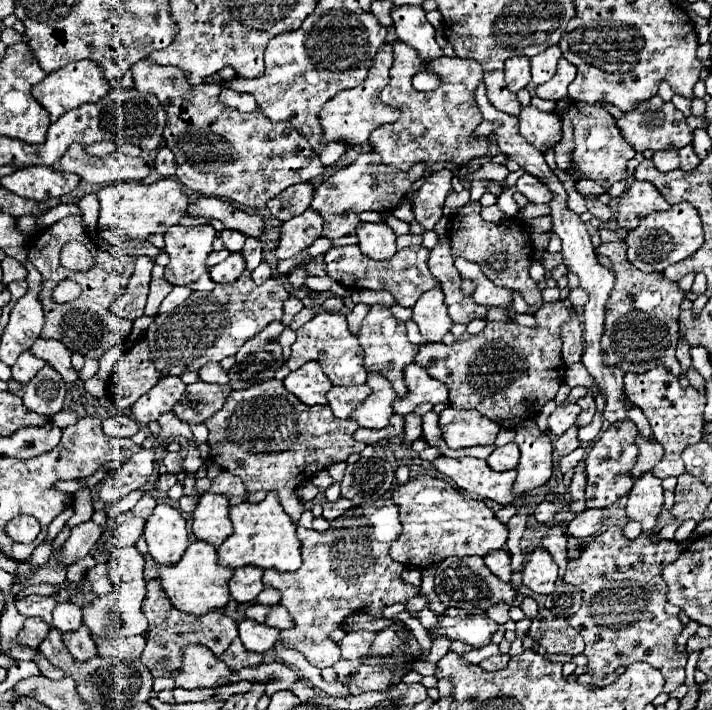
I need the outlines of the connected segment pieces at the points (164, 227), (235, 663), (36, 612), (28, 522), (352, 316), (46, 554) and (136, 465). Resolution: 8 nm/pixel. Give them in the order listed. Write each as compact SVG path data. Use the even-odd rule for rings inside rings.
M163 178L149 186L137 184L137 182L117 182L101 188L97 196L101 202L97 230L99 230L99 236L109 244L121 244L133 238L145 240L151 234L165 234L173 224L181 220L183 212L189 206L185 188L181 196L181 184L173 178Z
M235 638L231 642L231 646L219 656L219 660L223 660L231 670L241 670L245 666L257 666L263 662L263 654L257 652L247 652L241 644L239 638Z
M37 594L25 596L23 600L17 600L17 602L15 602L19 614L23 614L25 618L37 616L37 618L41 618L43 622L51 622L51 612L53 612L55 604L57 604L57 602L55 602L51 596L37 596Z
M17 516L17 518L9 520L7 528L5 528L5 532L11 540L23 542L23 544L33 542L37 538L39 530L41 530L41 526L33 516Z
M357 304L357 306L347 314L347 324L349 324L349 330L351 330L353 334L359 332L359 326L361 326L363 318L367 316L367 310L369 310L369 306L365 306L365 304Z
M49 542L39 544L29 558L29 562L35 567L43 566L51 556L51 548L53 548L53 544L49 544Z
M141 448L141 452L137 452L135 456L131 456L131 460L121 466L121 470L115 478L107 478L107 482L103 484L103 488L99 492L101 500L107 504L115 504L129 492L141 488L155 470L153 456L155 456L155 452L145 450L145 448Z

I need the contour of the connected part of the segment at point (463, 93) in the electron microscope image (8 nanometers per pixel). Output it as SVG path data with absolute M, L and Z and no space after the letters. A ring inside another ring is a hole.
M401 40L393 44L393 68L391 80L381 90L379 100L385 106L397 108L401 114L393 124L379 126L369 136L369 144L373 152L381 154L383 164L393 166L397 170L407 172L413 164L435 164L435 162L453 162L457 166L465 166L475 158L483 158L489 154L489 140L475 138L475 128L483 122L479 106L475 102L475 88L483 82L481 64L469 58L433 58L423 60L417 50ZM429 70L439 76L439 86L431 92L417 92L411 86L411 80L417 72Z

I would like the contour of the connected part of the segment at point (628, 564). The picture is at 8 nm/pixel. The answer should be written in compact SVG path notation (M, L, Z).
M611 526L583 548L579 560L567 564L563 580L583 592L581 610L569 616L567 622L585 640L583 654L589 660L591 676L603 678L619 666L647 662L663 674L663 692L671 694L685 682L687 652L677 650L677 636L685 624L663 610L667 604L667 586L661 578L661 570L675 562L679 554L681 548L675 542L653 542L647 534L629 540L621 526Z

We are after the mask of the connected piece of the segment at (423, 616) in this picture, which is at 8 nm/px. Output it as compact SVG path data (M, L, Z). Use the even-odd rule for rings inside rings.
M423 608L419 614L417 614L417 618L419 618L419 622L427 628L427 632L437 632L435 630L435 624L437 624L437 614L435 612L431 612L429 608Z

